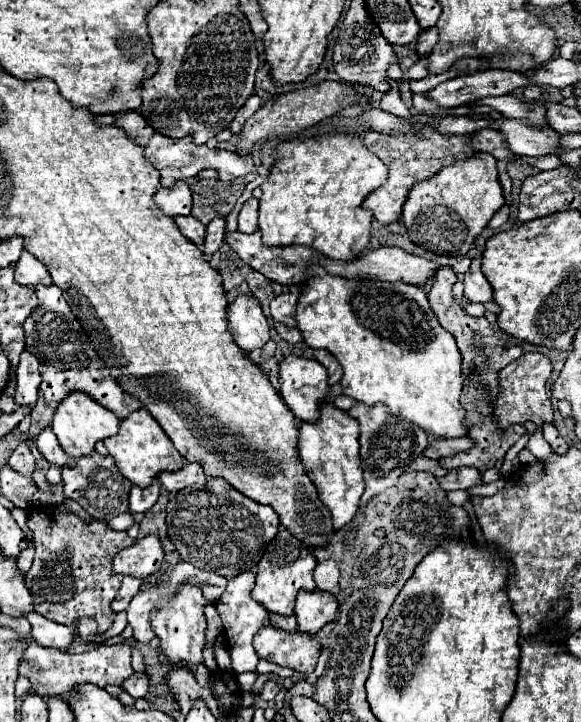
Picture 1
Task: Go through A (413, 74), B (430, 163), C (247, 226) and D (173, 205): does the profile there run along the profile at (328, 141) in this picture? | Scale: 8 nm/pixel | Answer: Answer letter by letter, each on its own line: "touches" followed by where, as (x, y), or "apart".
A: apart
B: touches (382, 184)
C: touches (257, 214)
D: apart

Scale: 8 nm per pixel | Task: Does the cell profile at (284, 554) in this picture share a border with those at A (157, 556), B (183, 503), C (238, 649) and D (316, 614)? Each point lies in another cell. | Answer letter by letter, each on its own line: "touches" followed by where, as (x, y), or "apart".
A: apart
B: touches (266, 546)
C: touches (256, 600)
D: touches (297, 595)

